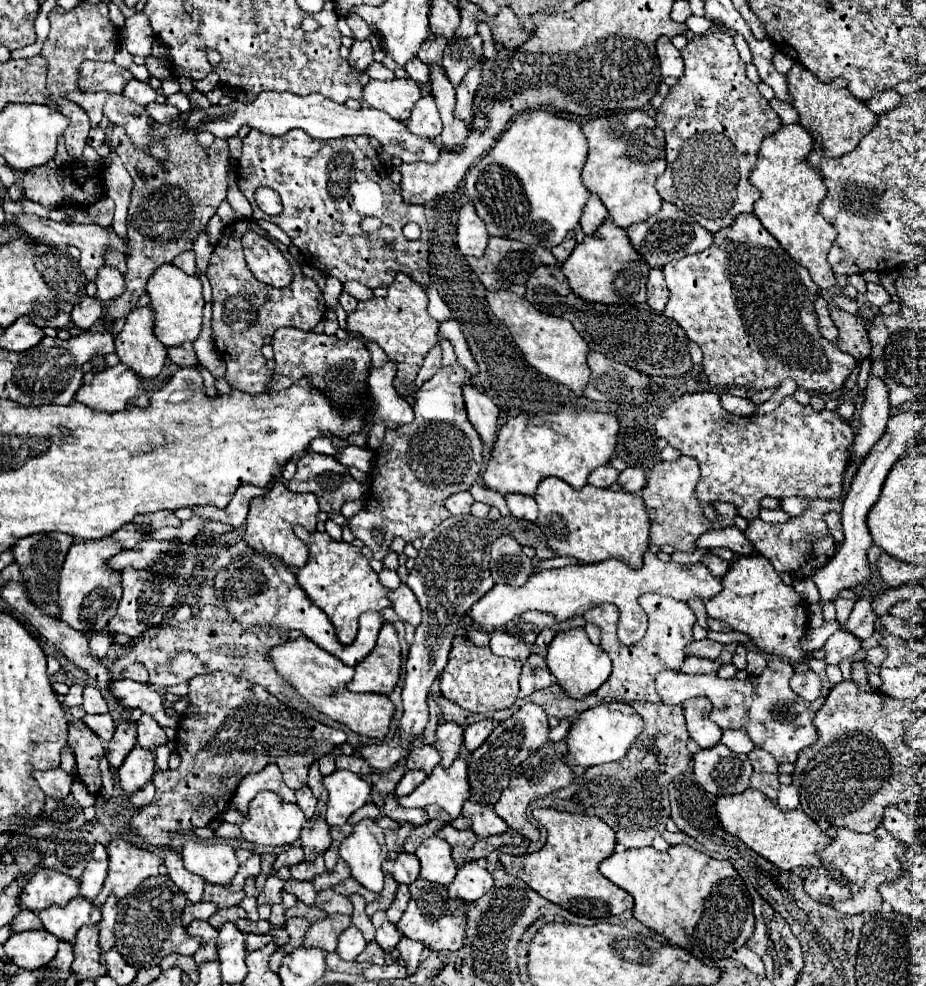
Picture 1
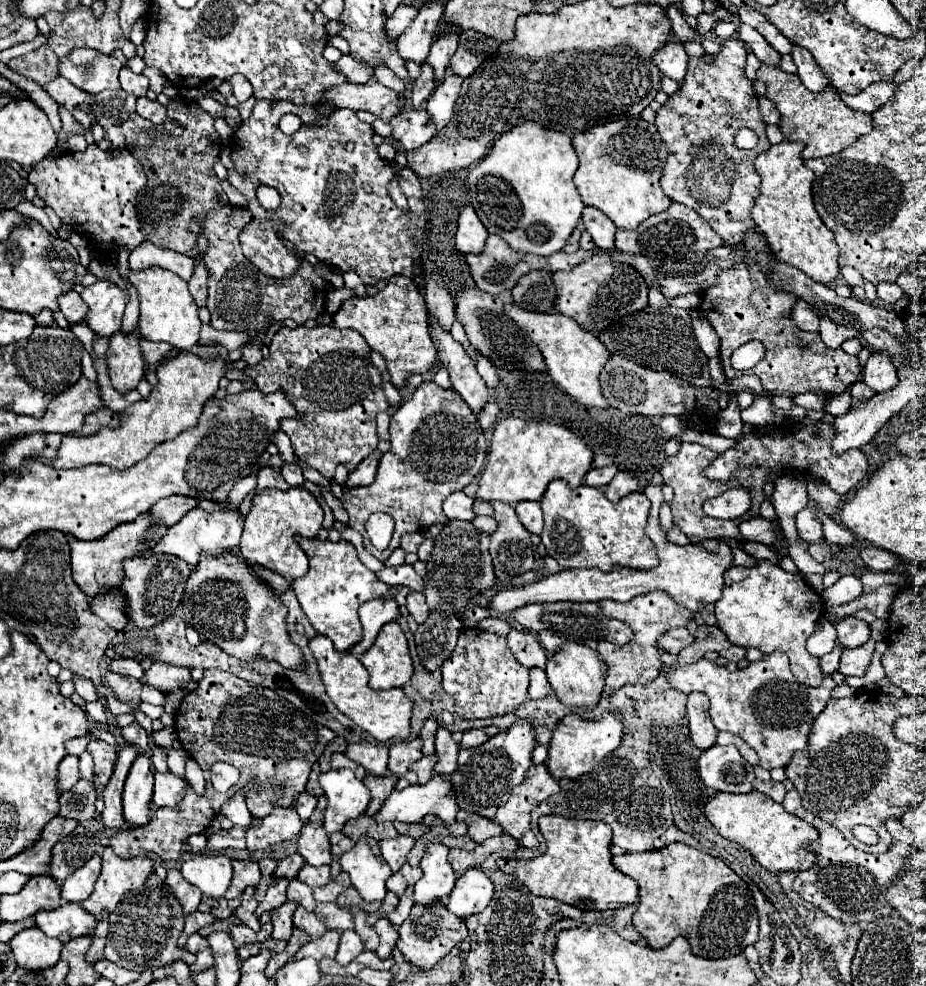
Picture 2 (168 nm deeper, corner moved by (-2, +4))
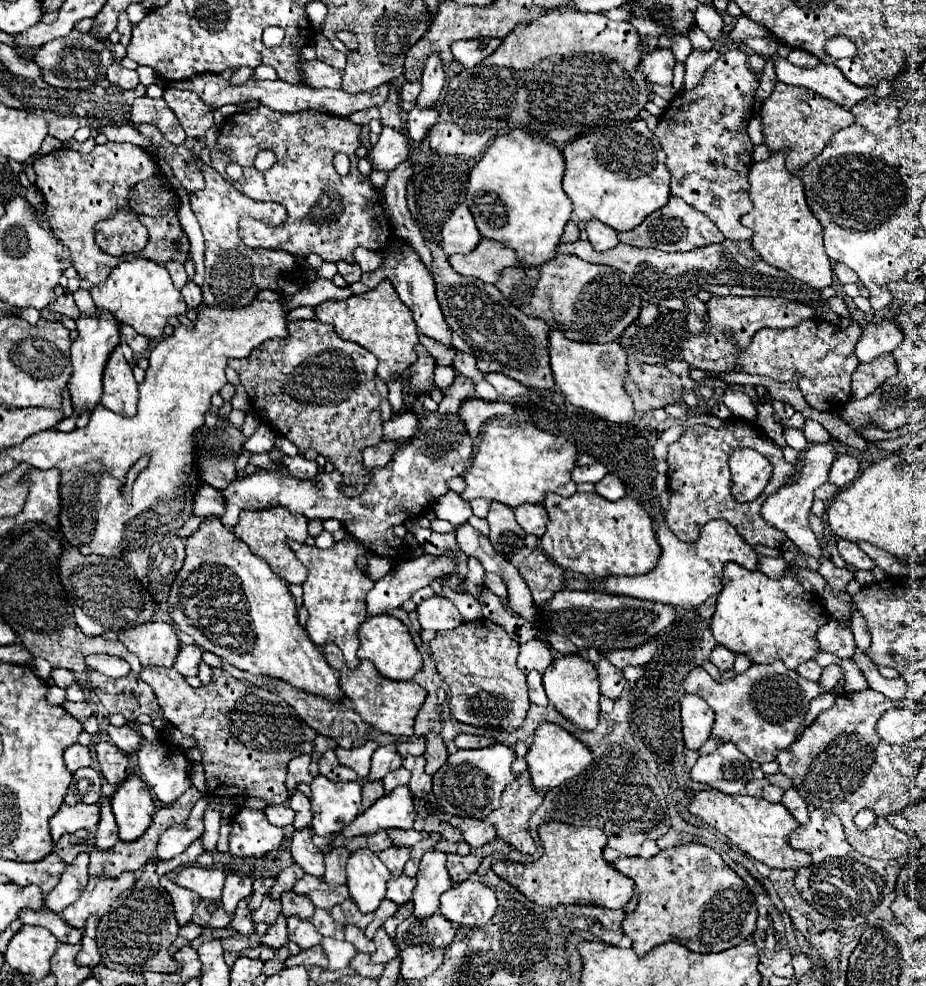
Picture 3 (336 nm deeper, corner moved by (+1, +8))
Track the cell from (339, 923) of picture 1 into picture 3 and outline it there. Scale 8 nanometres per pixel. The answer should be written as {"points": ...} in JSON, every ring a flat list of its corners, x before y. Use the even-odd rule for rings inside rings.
{"points":[[315,946,315,948,307,948,307,950,301,950,299,954,295,956,289,956,285,960,285,966,321,966,321,968,327,968,327,956,323,956,323,946]]}

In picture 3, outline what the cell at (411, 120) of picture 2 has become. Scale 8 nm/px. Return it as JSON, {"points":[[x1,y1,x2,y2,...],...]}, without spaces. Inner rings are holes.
{"points":[[383,126,379,142,371,148,369,158,373,162,373,168,393,170,399,162,403,162,409,156,409,152,411,152,411,142,401,130]]}

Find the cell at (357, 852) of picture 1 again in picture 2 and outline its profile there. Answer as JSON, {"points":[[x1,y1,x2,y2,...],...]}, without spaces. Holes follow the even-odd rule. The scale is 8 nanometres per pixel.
{"points":[[364,836,346,852,340,860,342,870,348,872,352,886,358,890,362,900,380,902,386,896,386,880,392,876,390,866,380,854,378,842]]}

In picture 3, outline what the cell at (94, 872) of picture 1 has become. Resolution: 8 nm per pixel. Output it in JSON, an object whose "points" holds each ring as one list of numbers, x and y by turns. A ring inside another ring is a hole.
{"points":[[79,854,73,860,73,864,67,866,59,884,45,896,45,908,61,914,69,904,79,900,83,888,87,888,87,876,89,876,87,864,89,864,89,854]]}

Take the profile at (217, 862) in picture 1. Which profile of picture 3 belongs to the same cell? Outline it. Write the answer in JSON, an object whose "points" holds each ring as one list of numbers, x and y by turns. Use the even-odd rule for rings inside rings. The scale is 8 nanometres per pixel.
{"points":[[187,866,177,874,175,882,183,888,197,892,201,898,219,900,223,882,225,882,225,872,219,868,213,868,213,866,209,866,209,868]]}

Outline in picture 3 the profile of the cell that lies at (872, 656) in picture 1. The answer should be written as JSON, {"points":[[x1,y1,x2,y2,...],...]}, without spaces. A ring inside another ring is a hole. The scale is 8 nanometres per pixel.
{"points":[[829,664,827,668,823,668,823,674,821,674,821,684,825,688,825,692,829,692,839,680,843,680,843,668,839,664]]}

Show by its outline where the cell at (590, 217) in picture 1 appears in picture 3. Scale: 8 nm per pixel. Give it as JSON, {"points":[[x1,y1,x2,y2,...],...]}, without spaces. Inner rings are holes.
{"points":[[587,220,585,230,587,230,589,242,593,244,595,250,609,250,619,244,617,232,599,220]]}

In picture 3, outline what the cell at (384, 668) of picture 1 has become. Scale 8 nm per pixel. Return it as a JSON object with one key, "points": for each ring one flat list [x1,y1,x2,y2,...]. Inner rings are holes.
{"points":[[379,614,379,616,371,616,369,620,365,620,359,628,359,642,361,646,357,650,357,658,371,660,377,672,389,680,411,680,413,674,423,664,421,654,417,652,407,626,391,614]]}

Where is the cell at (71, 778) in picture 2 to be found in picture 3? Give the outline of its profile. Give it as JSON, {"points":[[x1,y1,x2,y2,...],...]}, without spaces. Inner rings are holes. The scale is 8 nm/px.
{"points":[[73,744,65,750,65,766,69,772,77,772,79,768,85,768,91,764,91,754,89,748,81,744]]}

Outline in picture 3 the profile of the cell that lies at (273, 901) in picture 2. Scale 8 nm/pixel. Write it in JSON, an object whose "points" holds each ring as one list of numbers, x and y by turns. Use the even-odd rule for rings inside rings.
{"points":[[265,896,261,908,257,908,257,910,251,914,251,918,253,918,253,922,273,924,279,914,281,914,281,900,273,900,273,898]]}

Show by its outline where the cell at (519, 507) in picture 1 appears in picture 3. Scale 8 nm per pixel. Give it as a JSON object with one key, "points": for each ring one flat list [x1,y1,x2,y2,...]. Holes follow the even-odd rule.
{"points":[[519,504,513,508,517,522,527,534,533,536,543,536,545,534,545,522,547,522,547,512,541,504]]}

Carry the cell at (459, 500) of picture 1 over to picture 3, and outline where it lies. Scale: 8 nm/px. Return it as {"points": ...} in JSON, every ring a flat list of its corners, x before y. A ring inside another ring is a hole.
{"points":[[451,490,437,500,437,504,433,506,433,510,435,510,437,518,447,520,447,522,451,522,455,526,465,524,473,516,471,504,467,500,463,500,461,494,451,492]]}

